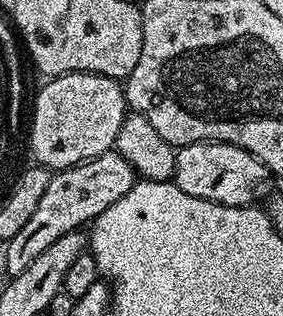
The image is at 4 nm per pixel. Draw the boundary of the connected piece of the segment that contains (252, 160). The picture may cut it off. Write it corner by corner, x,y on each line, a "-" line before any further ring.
196,142
177,150
171,181
187,196
224,206
251,206
258,200
257,189
267,179
265,166
254,154
226,142

